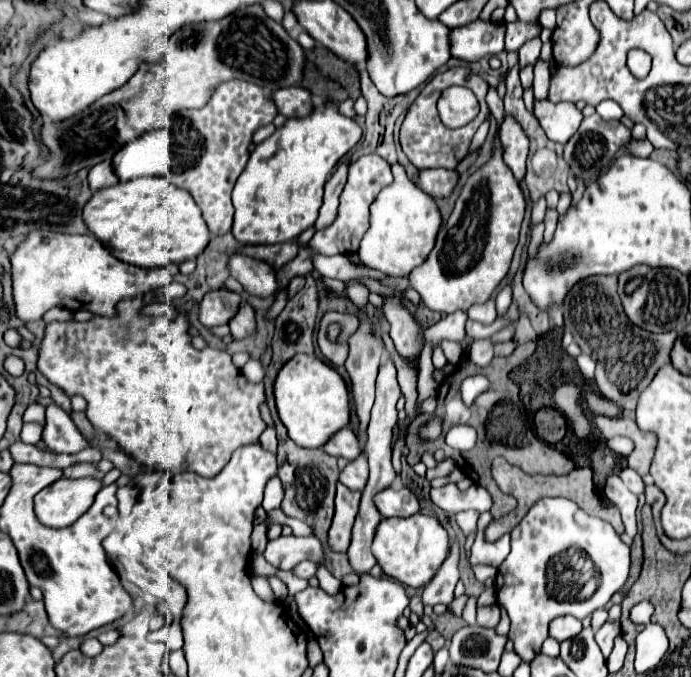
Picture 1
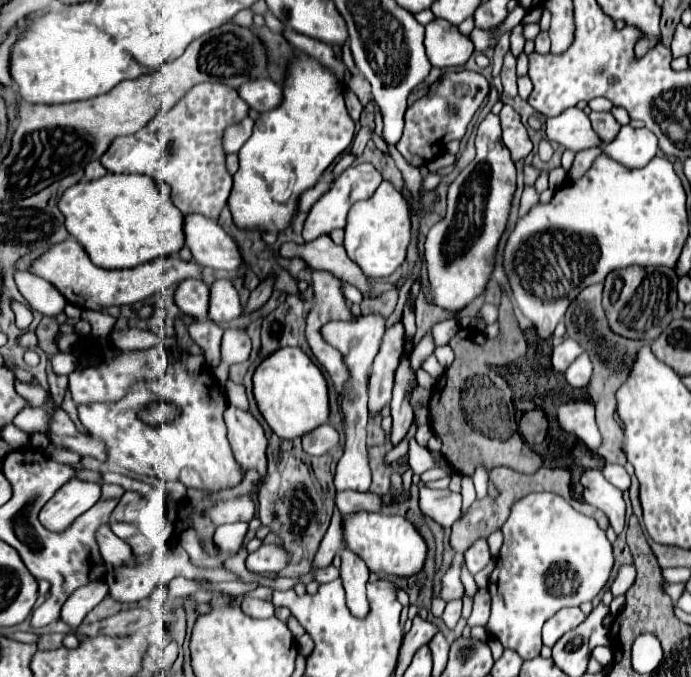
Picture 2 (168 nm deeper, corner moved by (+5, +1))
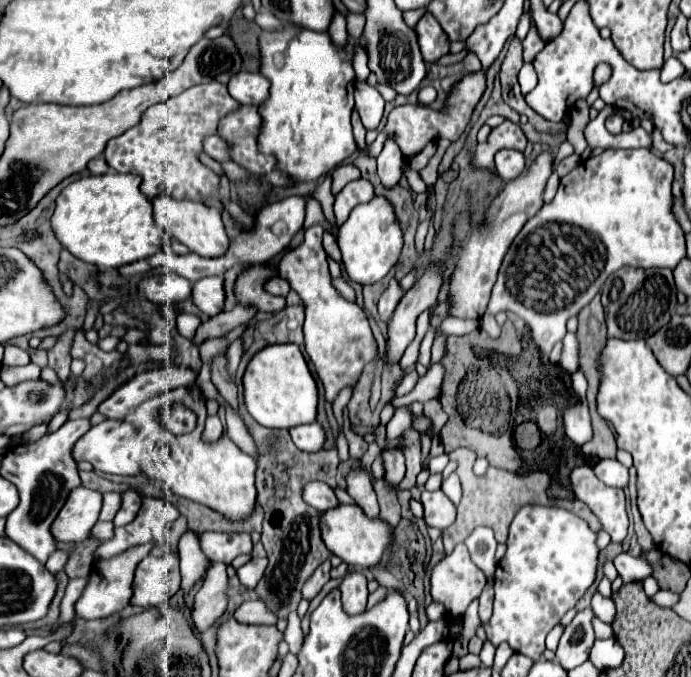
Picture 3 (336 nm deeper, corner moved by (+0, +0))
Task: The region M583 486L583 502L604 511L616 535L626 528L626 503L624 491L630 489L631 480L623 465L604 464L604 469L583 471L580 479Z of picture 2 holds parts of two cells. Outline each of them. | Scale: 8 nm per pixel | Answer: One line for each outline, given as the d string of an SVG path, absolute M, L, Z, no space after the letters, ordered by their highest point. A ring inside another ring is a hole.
M606 463L604 464L604 469L602 469L602 474L612 485L618 487L619 490L624 492L630 489L630 475L627 473L625 466Z
M598 469L584 470L580 484L583 486L583 502L604 511L611 528L617 536L621 535L627 524L623 491L612 485Z

